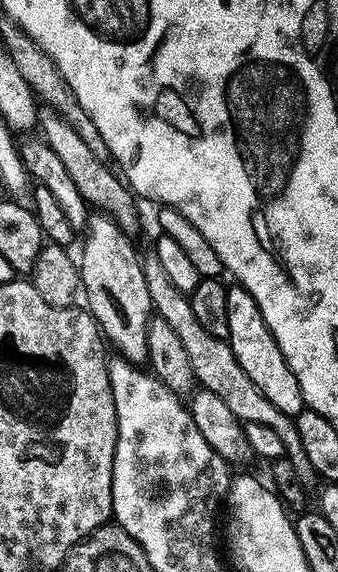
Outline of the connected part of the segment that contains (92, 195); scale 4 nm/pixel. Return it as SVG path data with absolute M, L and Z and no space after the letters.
M39 106L37 126L40 131L43 129L43 141L61 158L61 163L65 164L65 172L69 172L73 184L77 184L77 192L81 192L84 201L96 211L109 215L118 226L131 228L139 218L139 210L135 207L136 195L129 189L126 181L114 169L111 171L104 159L89 152L89 146L85 144L85 140L81 140L81 136L77 136L73 124L66 122L52 106Z

